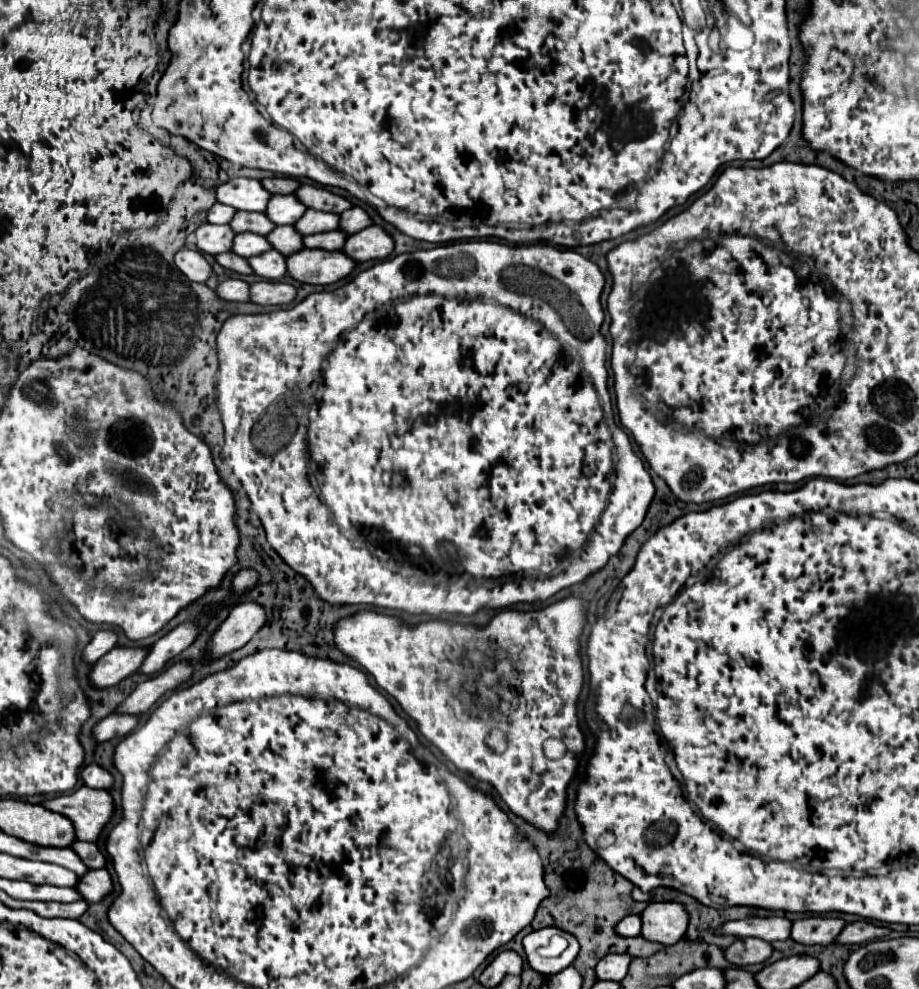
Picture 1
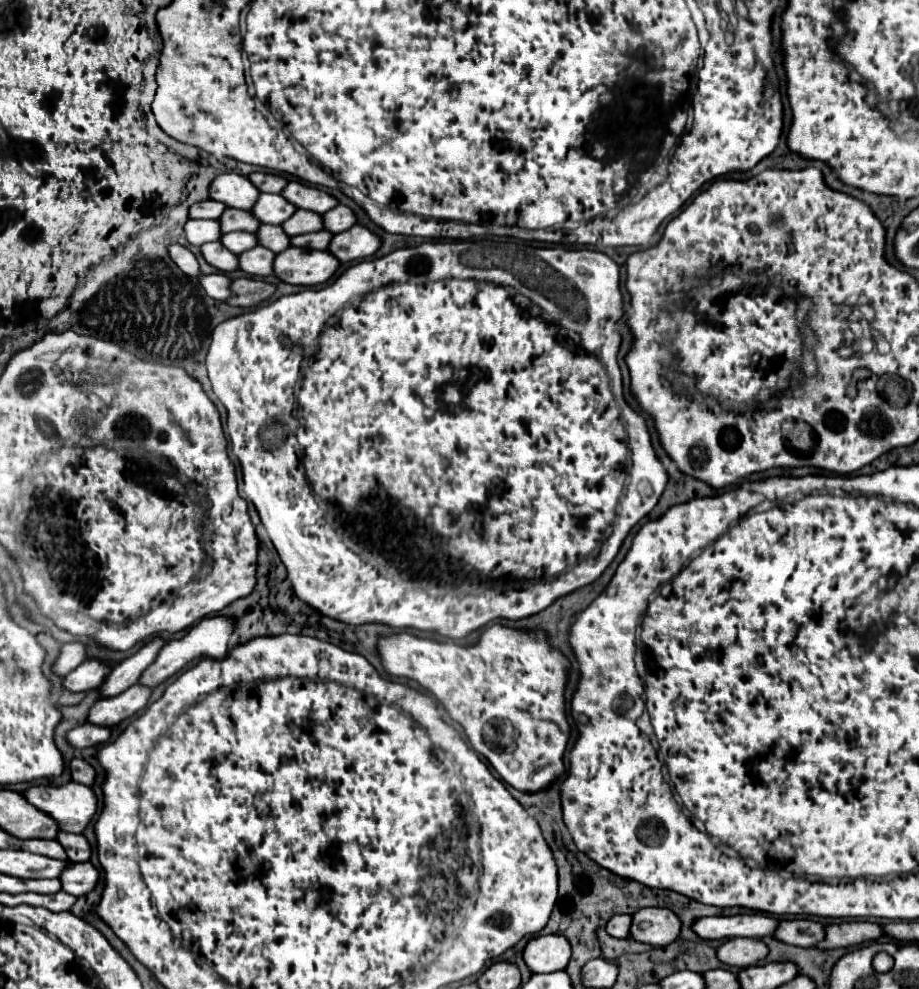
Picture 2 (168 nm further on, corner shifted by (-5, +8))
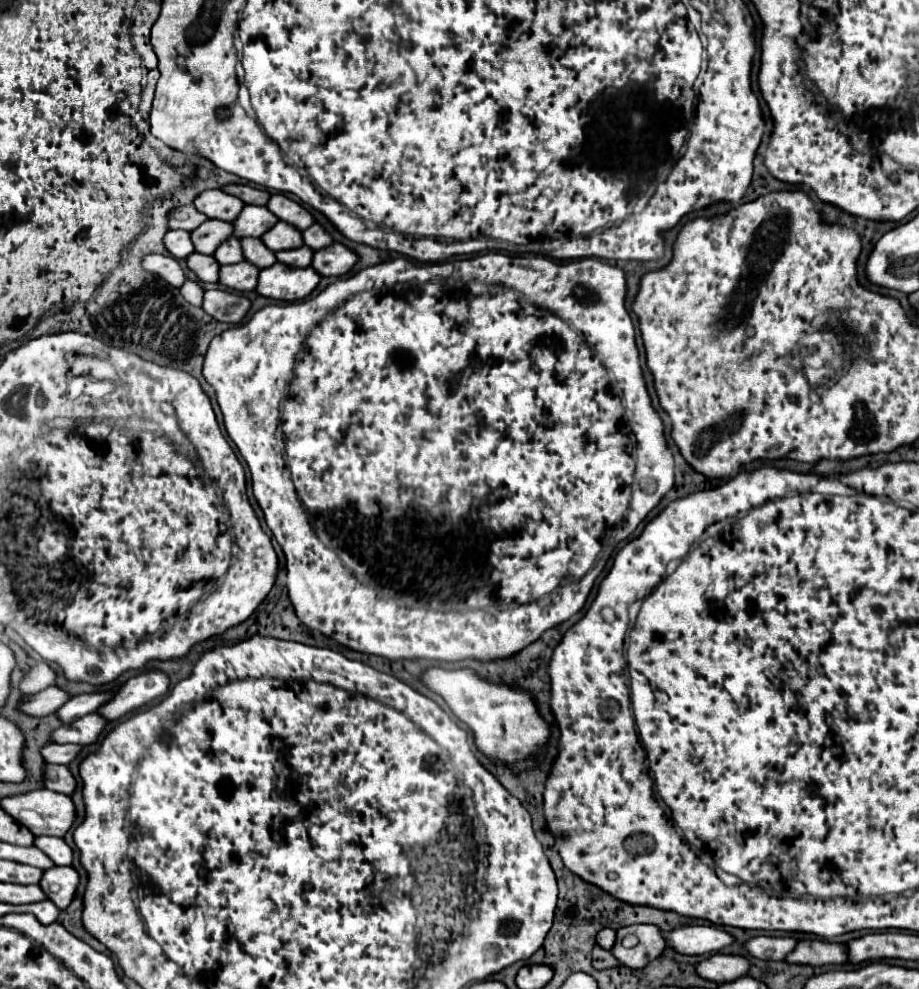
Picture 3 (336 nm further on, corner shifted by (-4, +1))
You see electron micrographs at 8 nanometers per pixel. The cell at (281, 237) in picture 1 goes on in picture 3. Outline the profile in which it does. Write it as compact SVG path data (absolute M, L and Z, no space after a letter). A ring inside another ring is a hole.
M244 237L240 239L240 245L242 245L242 253L244 253L244 259L252 265L256 265L258 269L266 269L270 265L274 265L274 253L270 253L270 249L266 249L266 245L262 245L260 239L254 239L254 237Z

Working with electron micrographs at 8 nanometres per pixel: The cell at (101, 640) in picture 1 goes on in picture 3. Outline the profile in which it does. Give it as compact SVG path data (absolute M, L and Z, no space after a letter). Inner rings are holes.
M38 663L20 681L20 691L24 695L34 695L34 693L50 687L52 683L54 683L54 671L46 663Z

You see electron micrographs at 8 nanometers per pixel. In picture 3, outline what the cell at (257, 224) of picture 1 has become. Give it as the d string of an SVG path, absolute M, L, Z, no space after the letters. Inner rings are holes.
M206 221L198 229L190 231L190 239L196 253L212 255L218 243L230 237L230 223L226 221Z

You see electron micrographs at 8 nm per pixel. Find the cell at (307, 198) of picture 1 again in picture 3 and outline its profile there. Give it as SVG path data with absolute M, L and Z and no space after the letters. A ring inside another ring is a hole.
M272 193L270 201L266 203L266 207L280 219L286 221L288 225L300 229L308 229L314 223L314 217L296 201L284 197L282 193Z

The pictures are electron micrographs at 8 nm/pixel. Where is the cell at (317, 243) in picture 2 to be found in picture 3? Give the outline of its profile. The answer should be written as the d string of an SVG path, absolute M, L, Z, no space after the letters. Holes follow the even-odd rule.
M298 247L298 249L290 249L290 251L278 251L274 255L276 255L276 261L280 261L284 265L304 269L304 267L308 267L312 263L314 251L306 249L306 247Z

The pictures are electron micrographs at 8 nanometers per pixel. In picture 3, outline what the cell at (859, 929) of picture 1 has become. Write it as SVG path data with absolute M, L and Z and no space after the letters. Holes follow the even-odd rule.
M804 939L786 955L786 963L810 967L842 965L846 963L846 945L828 943L820 939Z

